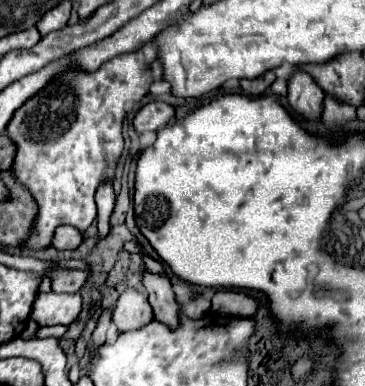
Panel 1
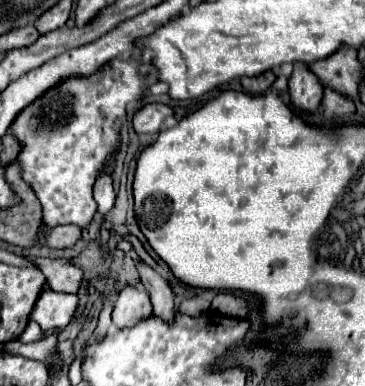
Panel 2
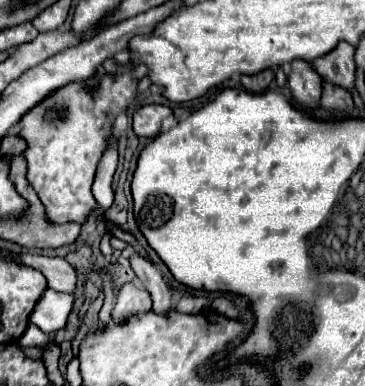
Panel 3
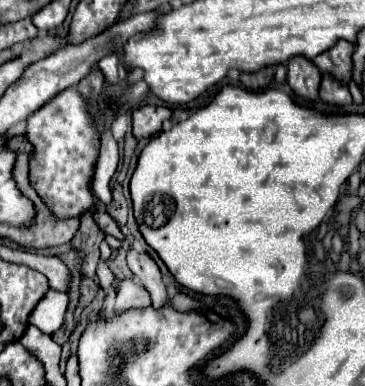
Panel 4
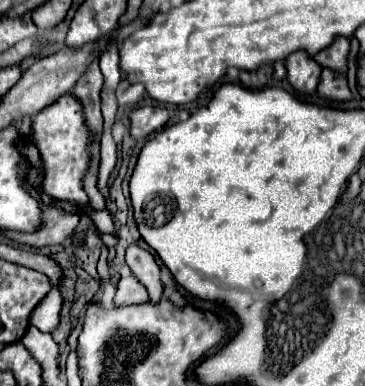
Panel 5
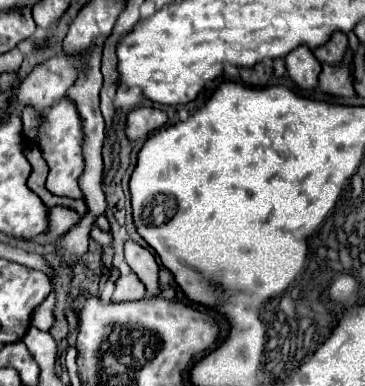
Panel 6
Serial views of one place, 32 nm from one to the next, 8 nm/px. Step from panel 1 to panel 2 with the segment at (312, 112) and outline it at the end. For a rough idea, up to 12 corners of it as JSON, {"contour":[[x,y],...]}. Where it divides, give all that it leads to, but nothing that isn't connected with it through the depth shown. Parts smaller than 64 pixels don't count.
{"contour":[[294,64],[288,80],[296,110],[316,114],[324,88],[306,64]]}

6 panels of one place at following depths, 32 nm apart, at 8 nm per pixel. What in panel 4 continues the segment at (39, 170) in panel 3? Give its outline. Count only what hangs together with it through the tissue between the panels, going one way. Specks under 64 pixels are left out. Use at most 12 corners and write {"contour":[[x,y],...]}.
{"contour":[[76,88],[26,118],[30,184],[58,220],[94,208],[88,186],[110,100],[100,118]]}

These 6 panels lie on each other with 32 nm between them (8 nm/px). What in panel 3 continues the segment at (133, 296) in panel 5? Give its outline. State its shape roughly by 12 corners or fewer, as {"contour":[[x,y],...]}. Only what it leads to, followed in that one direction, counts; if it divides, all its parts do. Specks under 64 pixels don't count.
{"contour":[[138,284],[118,292],[112,320],[126,320],[152,310],[148,292]]}

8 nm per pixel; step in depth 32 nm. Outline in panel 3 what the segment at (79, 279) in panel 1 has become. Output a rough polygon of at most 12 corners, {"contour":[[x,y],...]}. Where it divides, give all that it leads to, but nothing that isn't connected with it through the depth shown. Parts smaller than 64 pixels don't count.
{"contour":[[16,254],[56,292],[76,290],[78,272],[64,258]]}

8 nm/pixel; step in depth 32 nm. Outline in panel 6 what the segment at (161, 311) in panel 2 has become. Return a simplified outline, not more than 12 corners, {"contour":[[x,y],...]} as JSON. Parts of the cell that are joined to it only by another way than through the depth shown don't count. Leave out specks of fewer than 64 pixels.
{"contour":[[136,242],[124,246],[126,264],[152,296],[160,294],[156,258]]}

